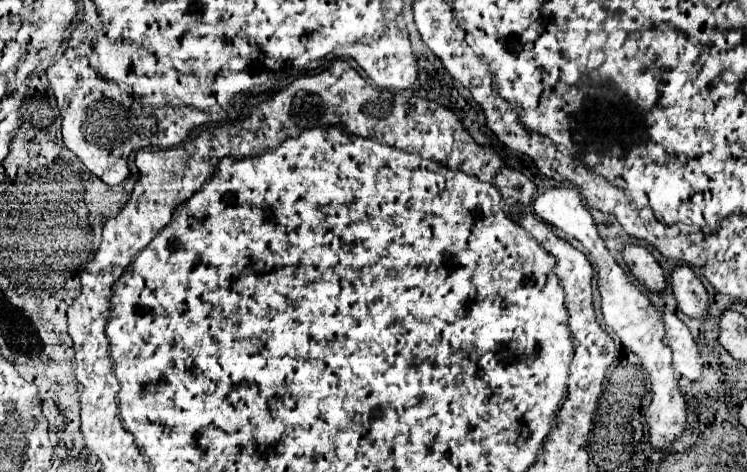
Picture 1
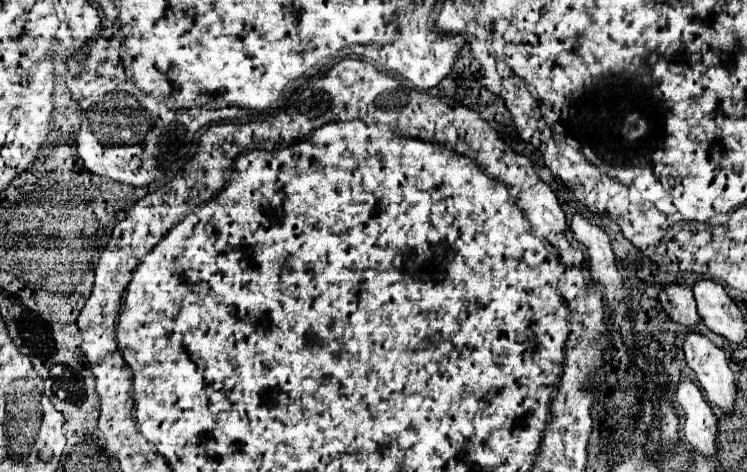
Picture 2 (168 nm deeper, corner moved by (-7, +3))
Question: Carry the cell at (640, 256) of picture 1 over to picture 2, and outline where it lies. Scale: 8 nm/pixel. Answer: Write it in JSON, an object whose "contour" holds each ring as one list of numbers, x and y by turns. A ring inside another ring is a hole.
{"contour":[[667,283,659,291,659,303,667,311,667,315,683,325,695,325,699,323,697,307,695,307,695,297,693,291,687,287,681,287,677,283]]}

